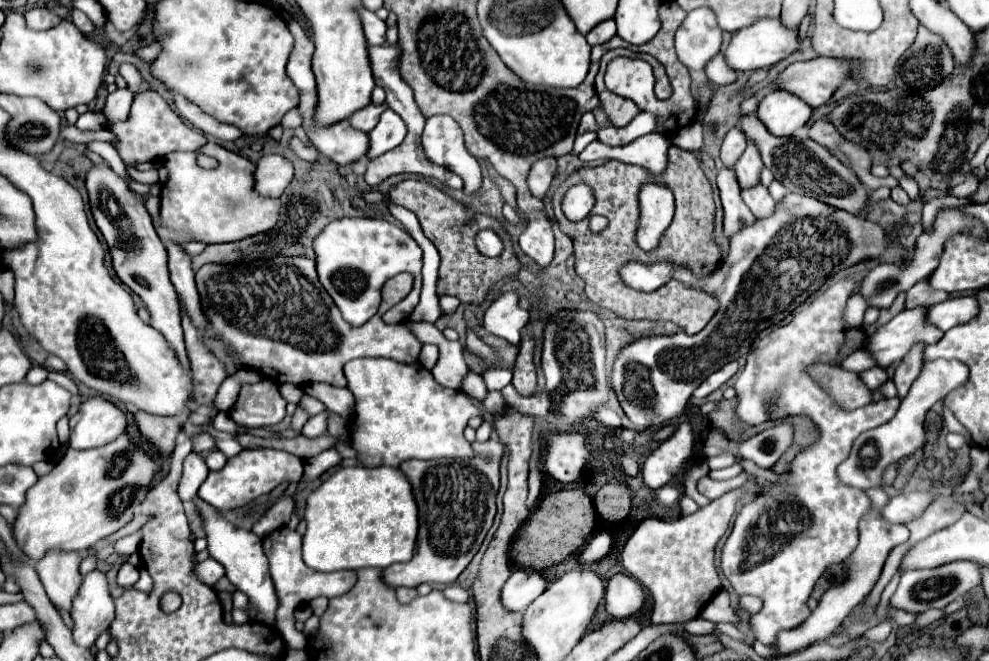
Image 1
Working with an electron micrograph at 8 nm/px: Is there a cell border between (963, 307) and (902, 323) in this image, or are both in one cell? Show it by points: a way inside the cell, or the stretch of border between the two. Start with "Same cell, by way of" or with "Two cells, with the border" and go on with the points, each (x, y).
Two cells, with the border (928, 309), (928, 312), (926, 313), (927, 322), (931, 323), (933, 326), (936, 326), (937, 328), (939, 328), (939, 330), (942, 330), (944, 333)

